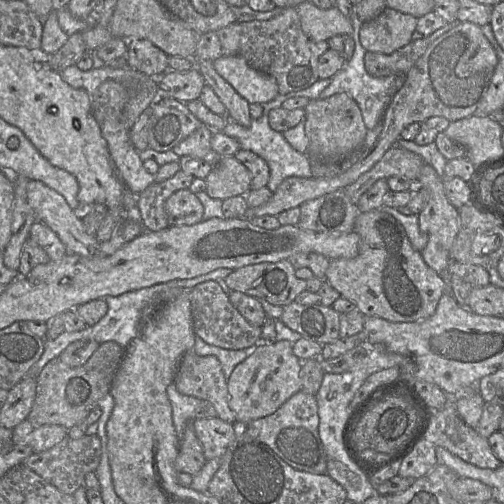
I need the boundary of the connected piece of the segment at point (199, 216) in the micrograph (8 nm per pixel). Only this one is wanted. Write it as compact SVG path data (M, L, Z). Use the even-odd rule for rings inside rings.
M190 189L174 192L164 203L170 226L193 225L203 221L204 207Z

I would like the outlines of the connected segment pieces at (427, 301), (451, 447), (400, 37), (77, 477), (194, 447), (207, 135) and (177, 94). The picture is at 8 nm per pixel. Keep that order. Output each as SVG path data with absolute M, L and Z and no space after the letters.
M380 209L359 213L354 224L359 235L358 255L352 259L330 260L325 280L340 296L355 304L364 316L373 316L390 322L416 322L432 316L442 295L446 292L444 277L430 268L419 251L412 246L401 223Z
M455 408L432 411L423 439L479 468L496 469L502 464L487 439L467 426Z
M387 7L376 18L362 23L360 42L366 51L391 54L414 39L417 19Z
M94 434L80 439L65 437L49 450L30 455L24 464L61 492L73 495L78 488L85 486L85 476L96 470L100 458L101 440Z
M190 421L180 440L179 453L174 467L178 473L196 475L207 460L204 456L203 447L196 436L193 421Z
M202 125L176 145L172 151L179 157L195 156L215 166L222 159L222 156L216 153L211 147L213 134L214 132L212 130Z
M196 67L188 71L168 70L158 78L160 97L174 98L184 103L199 99L205 85L205 79Z

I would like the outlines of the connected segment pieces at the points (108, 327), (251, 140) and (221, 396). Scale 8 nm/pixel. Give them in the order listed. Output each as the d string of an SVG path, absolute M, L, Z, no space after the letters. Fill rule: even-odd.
M218 268L212 272L204 275L200 275L191 279L175 279L164 283L155 284L149 287L141 288L138 290L132 290L125 292L119 296L107 296L105 300L108 304L108 311L104 317L102 317L96 324L92 326L86 326L82 330L78 331L64 331L54 340L47 340L45 345L45 350L40 357L40 359L31 367L32 376L37 377L44 366L52 359L59 357L59 355L64 351L64 349L72 342L78 340L95 340L99 344L106 341L114 341L124 348L137 337L140 333L140 318L142 315L143 308L157 295L162 292L173 289L173 288L183 288L191 290L194 286L199 283L208 280L217 280L219 278L225 279L233 270L229 268Z
M332 78L319 79L312 86L307 89L290 92L285 95L278 95L273 100L263 104L263 114L258 119L252 119L251 125L249 127L244 127L236 122L227 118L226 126L223 132L234 139L236 139L240 148L244 150L252 151L261 158L263 158L269 166L270 177L268 180L267 187L273 193L276 191L278 186L289 177L301 177L301 178L311 178L312 173L310 169L310 158L308 154L300 153L295 150L284 138L281 132L273 130L268 122L268 116L270 110L274 108L280 108L282 103L288 99L295 97L306 97L309 100L318 99L322 91L324 91L332 82Z
M193 350L187 351L179 362L174 382L181 394L209 401L215 407L217 417L226 422L236 424L236 415L228 403L227 379L224 376L220 361L215 356L200 356Z

